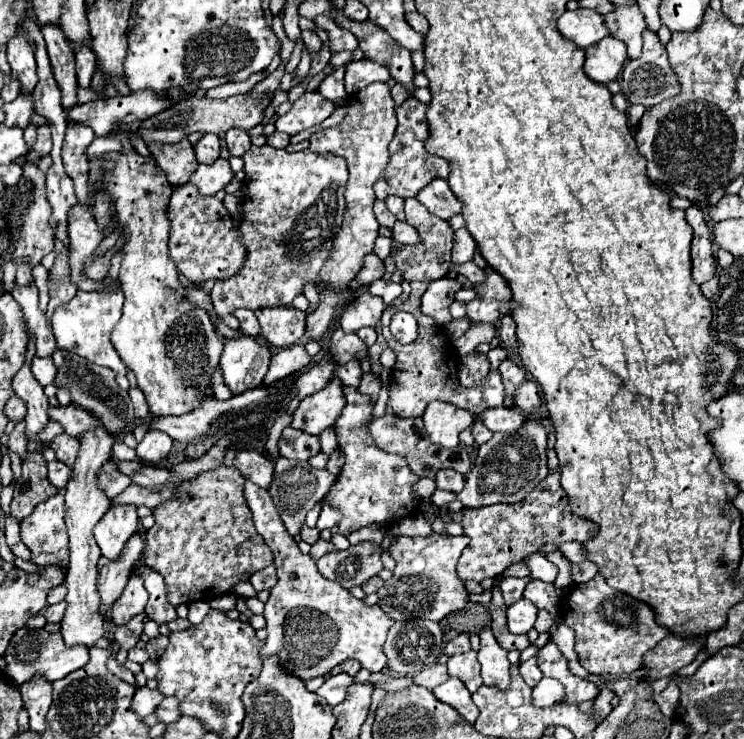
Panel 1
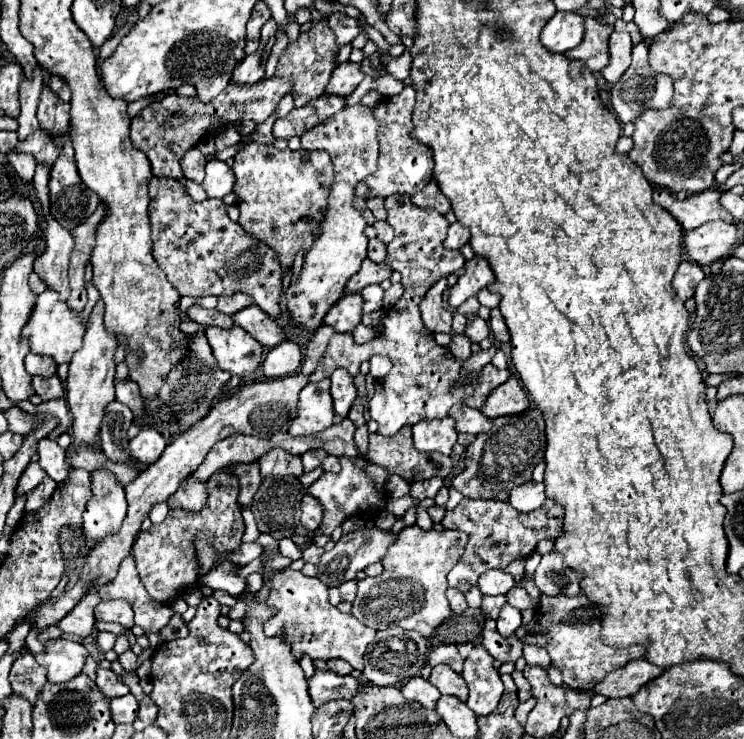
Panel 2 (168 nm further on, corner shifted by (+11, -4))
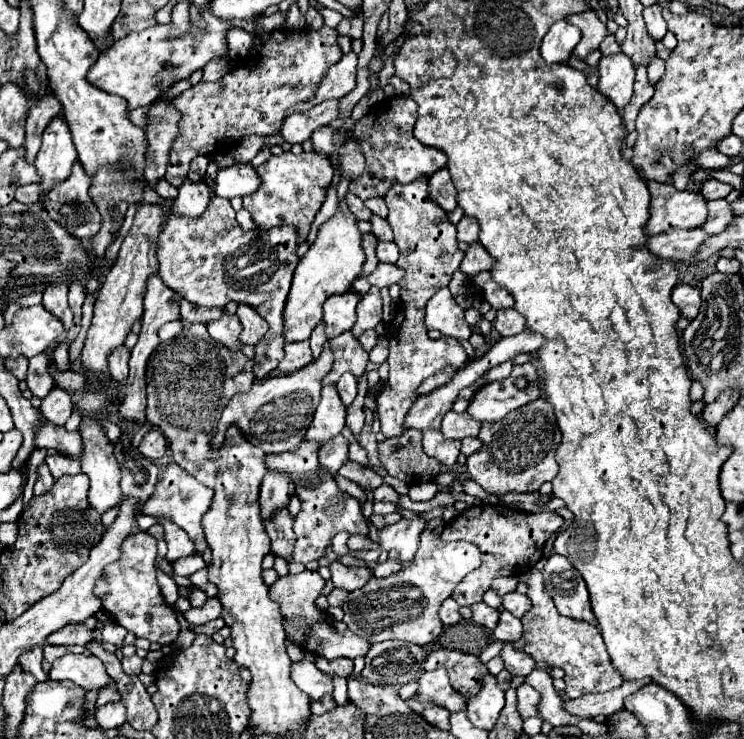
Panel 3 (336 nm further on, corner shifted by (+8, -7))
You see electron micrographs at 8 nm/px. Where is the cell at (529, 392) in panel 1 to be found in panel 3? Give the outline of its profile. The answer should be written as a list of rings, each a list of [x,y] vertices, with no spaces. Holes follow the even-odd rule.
[[[531,363],[515,365],[513,373],[507,379],[503,379],[499,383],[489,383],[487,387],[483,387],[483,391],[477,391],[467,413],[481,423],[483,421],[499,421],[507,413],[511,413],[539,397],[541,397],[541,389],[539,389],[537,369]],[[519,377],[527,379],[525,389],[519,389],[515,385],[515,381]]]

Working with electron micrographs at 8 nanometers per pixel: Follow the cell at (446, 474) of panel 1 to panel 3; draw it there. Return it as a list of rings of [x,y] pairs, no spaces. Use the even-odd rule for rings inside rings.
[[[427,481],[427,483],[417,483],[417,485],[411,485],[409,487],[409,497],[411,501],[429,501],[437,495],[439,491],[439,485],[433,483],[433,481]]]

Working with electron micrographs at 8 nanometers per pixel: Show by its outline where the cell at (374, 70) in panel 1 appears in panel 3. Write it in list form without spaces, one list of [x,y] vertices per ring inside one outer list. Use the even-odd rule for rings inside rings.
[[[347,53],[347,55],[343,55],[343,59],[337,65],[333,65],[325,73],[325,77],[323,77],[323,81],[319,85],[317,97],[313,97],[311,101],[305,103],[298,103],[287,111],[286,117],[293,113],[307,111],[323,102],[323,99],[341,99],[341,97],[345,97],[347,93],[351,93],[355,89],[355,85],[357,85],[355,77],[357,77],[357,55]]]

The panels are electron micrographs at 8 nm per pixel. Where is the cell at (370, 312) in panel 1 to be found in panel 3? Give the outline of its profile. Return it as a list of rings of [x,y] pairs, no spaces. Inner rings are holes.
[[[347,291],[343,295],[331,295],[323,307],[325,333],[329,339],[349,331],[355,325],[355,307],[359,303],[359,295],[355,291]]]

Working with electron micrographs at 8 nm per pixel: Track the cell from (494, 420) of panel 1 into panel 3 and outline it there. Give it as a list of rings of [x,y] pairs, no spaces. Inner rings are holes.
[[[449,411],[441,423],[441,433],[447,439],[463,439],[463,437],[477,437],[481,423],[475,421],[469,413],[455,413]]]

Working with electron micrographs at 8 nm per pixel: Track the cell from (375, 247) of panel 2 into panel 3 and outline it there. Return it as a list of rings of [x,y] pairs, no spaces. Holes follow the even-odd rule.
[[[377,243],[377,259],[381,263],[397,263],[399,251],[393,243]]]

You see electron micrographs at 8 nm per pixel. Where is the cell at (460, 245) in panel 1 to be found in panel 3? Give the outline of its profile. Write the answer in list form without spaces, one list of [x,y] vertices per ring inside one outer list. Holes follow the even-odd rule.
[[[463,217],[457,223],[457,239],[461,243],[475,243],[477,241],[477,233],[479,233],[479,225],[475,219],[471,217]]]

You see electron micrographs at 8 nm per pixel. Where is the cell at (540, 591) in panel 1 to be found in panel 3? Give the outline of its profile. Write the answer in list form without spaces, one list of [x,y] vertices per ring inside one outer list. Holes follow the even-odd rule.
[[[507,593],[505,597],[503,597],[503,607],[507,609],[507,611],[511,611],[513,615],[517,615],[517,617],[521,617],[523,613],[527,613],[529,609],[531,609],[531,599],[527,597],[527,595],[521,595],[521,593]]]

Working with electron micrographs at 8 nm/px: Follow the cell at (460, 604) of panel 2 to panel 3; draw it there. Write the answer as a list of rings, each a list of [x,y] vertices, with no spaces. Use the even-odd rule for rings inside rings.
[[[451,597],[443,603],[443,607],[441,607],[439,615],[441,615],[441,621],[443,621],[445,625],[455,625],[455,623],[459,623],[459,621],[461,621],[459,605],[457,605],[457,601],[455,601],[455,599],[451,599]]]

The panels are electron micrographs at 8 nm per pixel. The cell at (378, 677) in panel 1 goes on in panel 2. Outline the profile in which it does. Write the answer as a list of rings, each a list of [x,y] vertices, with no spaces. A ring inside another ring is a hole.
[[[314,670],[314,676],[308,678],[310,686],[310,698],[314,706],[322,706],[330,700],[350,700],[356,690],[360,688],[360,682],[356,682],[354,676],[340,676],[332,670]]]

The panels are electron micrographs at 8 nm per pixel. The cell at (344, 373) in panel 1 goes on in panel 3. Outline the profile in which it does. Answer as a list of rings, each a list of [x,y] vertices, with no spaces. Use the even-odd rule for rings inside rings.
[[[343,373],[341,379],[337,381],[337,391],[341,395],[343,405],[349,407],[353,403],[353,399],[357,397],[357,379],[351,373]]]

